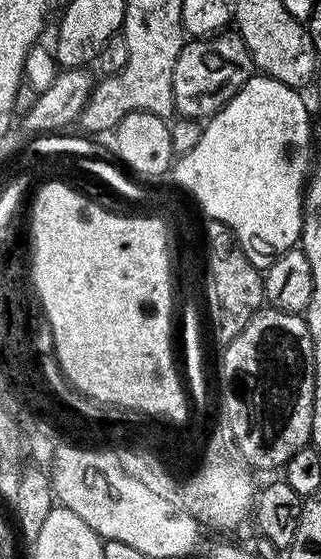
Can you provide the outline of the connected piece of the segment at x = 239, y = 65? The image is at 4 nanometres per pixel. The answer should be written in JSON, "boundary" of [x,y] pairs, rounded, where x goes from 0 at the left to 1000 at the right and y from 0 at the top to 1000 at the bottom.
{"boundary":[[[704,61],[604,66],[570,75],[561,102],[548,102],[548,131],[536,138],[542,197],[558,208],[651,215],[794,132],[798,122],[760,73],[738,61]]]}

